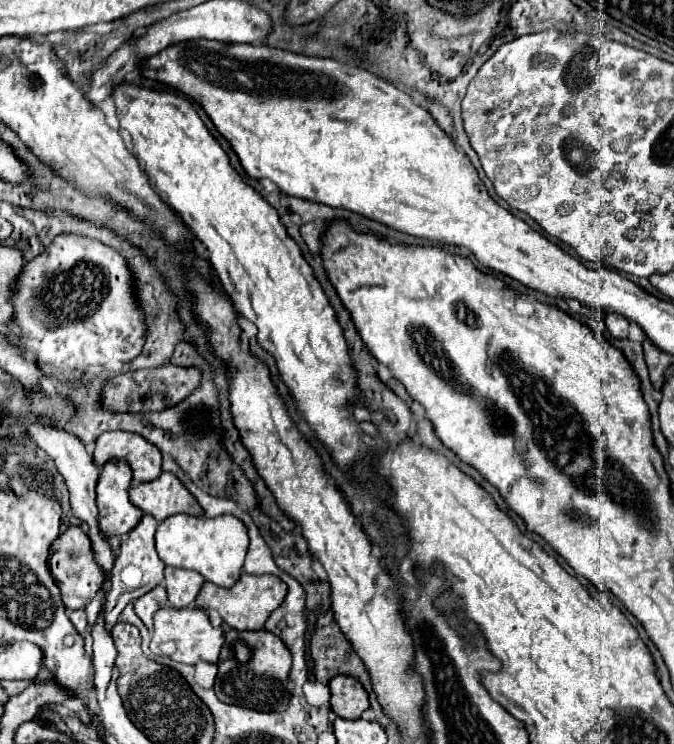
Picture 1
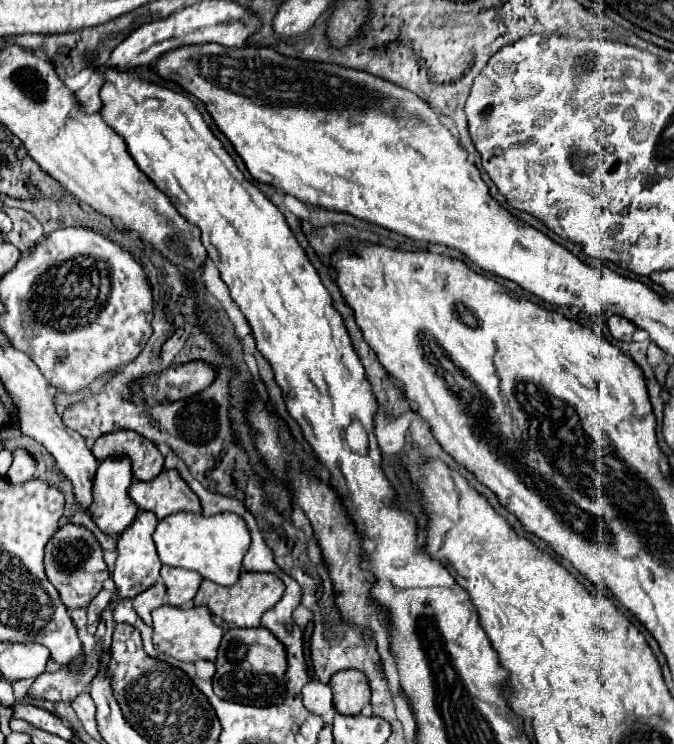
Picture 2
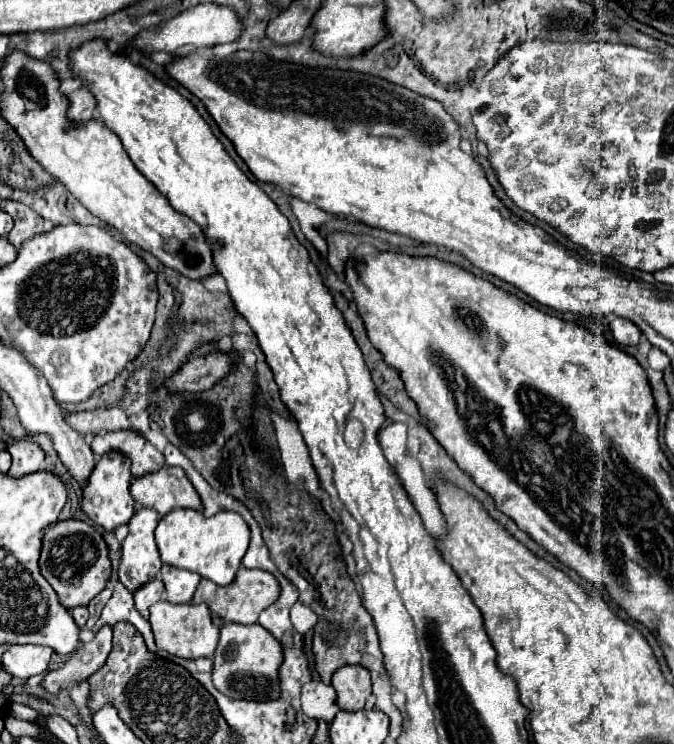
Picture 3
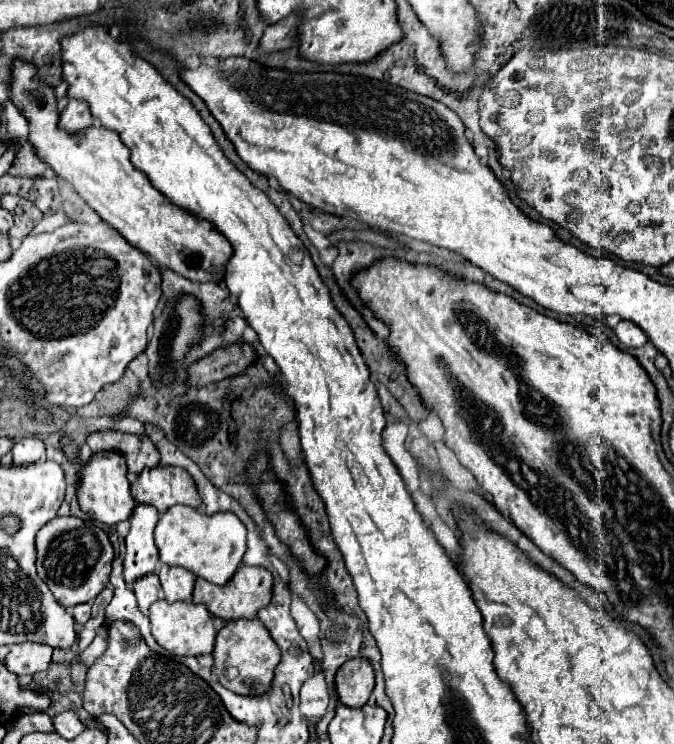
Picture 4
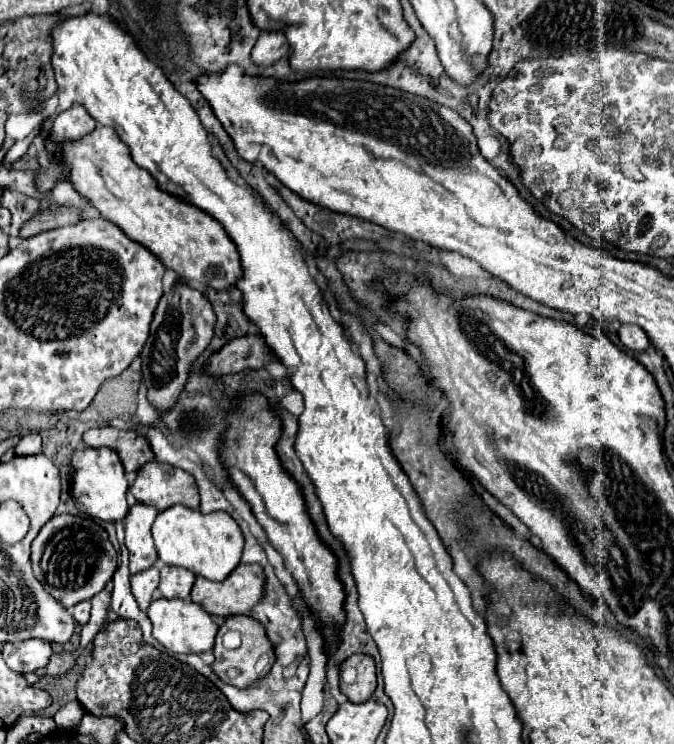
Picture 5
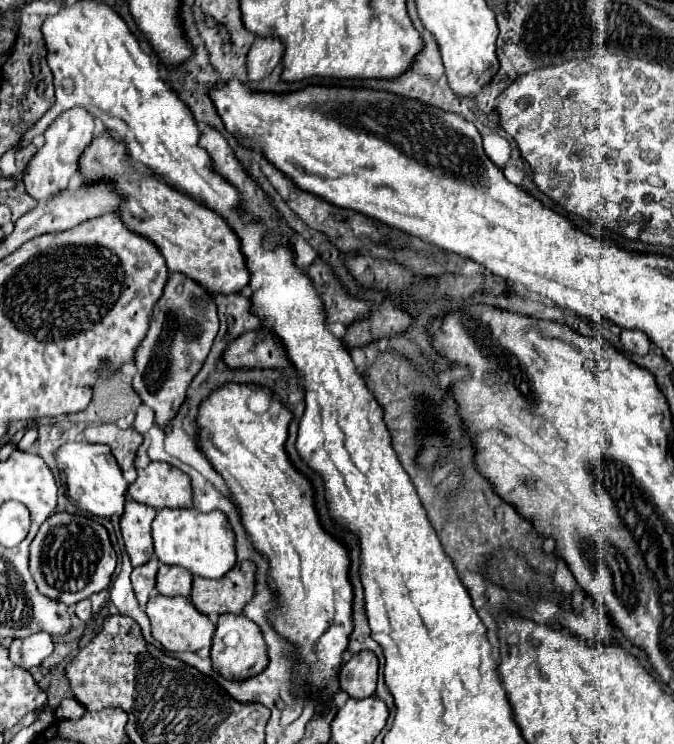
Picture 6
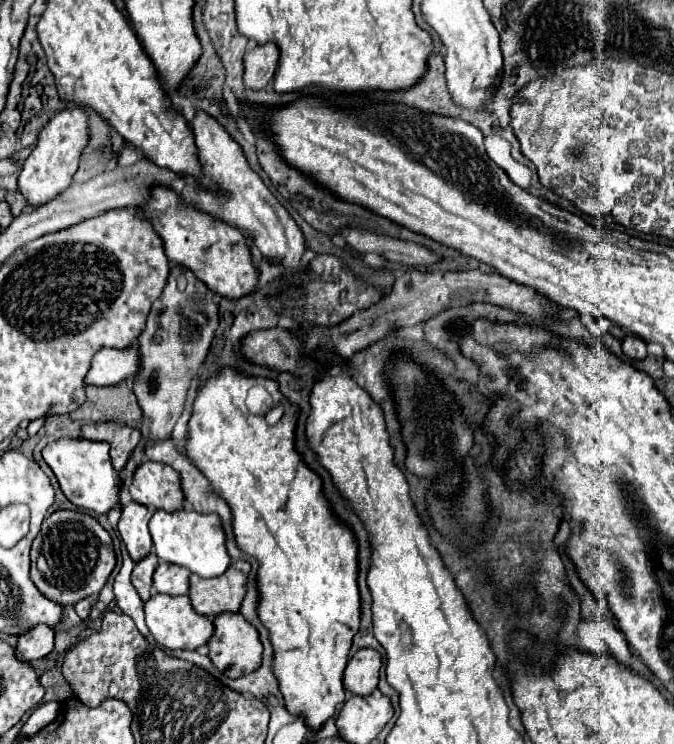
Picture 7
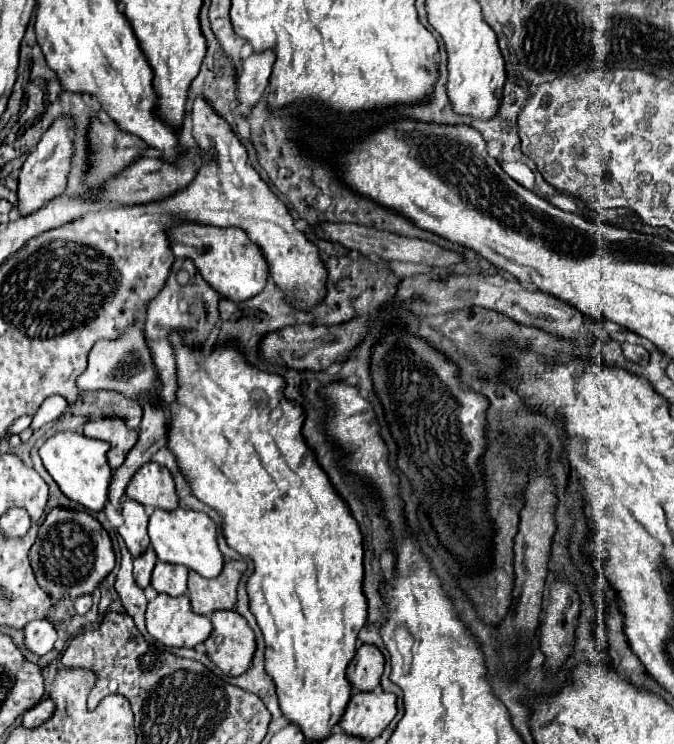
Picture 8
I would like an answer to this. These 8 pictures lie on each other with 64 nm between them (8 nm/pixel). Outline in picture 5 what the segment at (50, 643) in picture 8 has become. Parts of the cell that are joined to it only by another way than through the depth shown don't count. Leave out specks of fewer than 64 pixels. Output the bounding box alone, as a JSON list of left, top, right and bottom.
[2,640,52,672]

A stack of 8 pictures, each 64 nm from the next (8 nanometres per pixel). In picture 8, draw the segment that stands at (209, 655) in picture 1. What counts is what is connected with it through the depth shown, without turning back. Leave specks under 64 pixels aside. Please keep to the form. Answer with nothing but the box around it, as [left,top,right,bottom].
[146,594,212,648]

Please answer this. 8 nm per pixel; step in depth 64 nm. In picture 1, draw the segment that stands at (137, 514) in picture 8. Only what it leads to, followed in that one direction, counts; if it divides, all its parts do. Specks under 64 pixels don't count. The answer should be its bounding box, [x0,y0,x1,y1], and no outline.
[104,514,164,632]

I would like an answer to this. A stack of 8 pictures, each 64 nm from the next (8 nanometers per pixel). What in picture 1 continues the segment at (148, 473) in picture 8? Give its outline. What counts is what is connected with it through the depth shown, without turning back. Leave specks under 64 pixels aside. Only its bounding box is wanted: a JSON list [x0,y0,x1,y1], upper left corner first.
[130,472,202,522]

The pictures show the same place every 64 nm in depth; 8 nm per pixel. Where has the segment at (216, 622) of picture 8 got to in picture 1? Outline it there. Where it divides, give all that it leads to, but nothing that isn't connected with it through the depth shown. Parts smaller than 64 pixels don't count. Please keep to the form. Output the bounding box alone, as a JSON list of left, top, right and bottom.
[214,630,292,712]

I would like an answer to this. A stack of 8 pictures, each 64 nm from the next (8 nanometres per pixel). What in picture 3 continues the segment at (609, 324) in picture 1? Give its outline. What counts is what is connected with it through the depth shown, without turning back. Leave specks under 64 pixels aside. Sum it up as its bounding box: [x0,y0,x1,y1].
[610,318,642,346]

